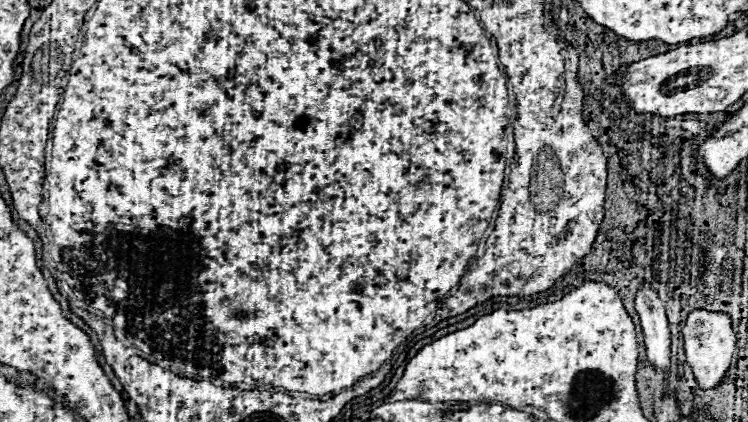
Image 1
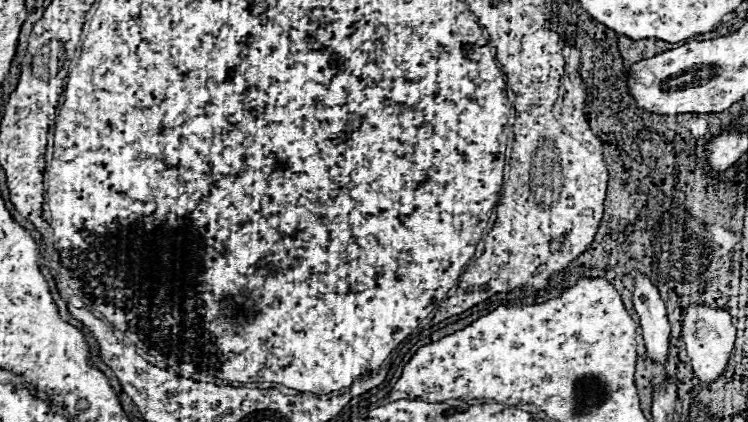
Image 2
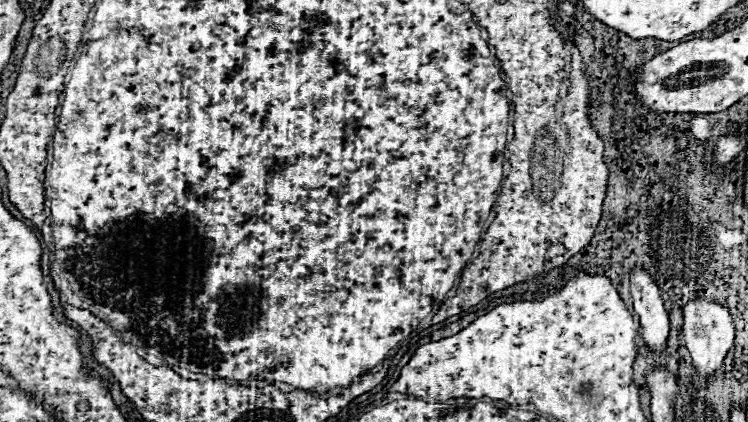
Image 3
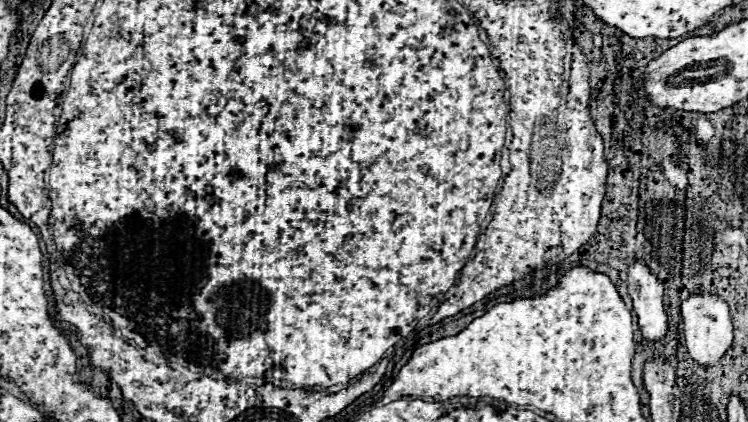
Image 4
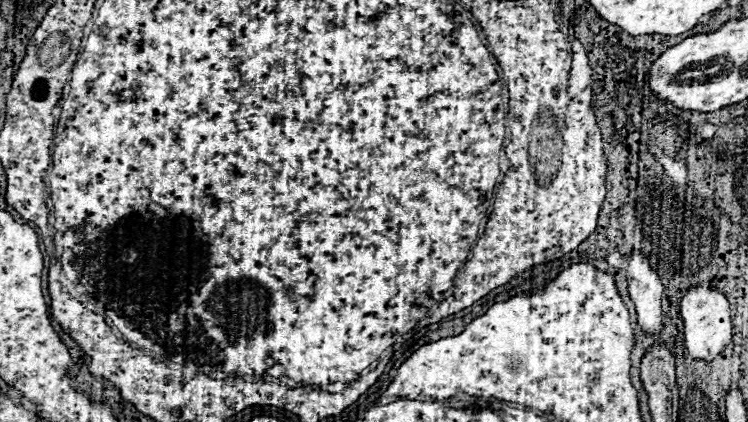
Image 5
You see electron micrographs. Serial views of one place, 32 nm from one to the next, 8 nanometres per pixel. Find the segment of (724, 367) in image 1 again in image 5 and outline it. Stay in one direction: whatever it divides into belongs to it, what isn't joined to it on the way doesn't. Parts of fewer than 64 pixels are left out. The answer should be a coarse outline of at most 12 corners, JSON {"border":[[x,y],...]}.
{"border":[[700,284],[680,302],[690,356],[716,360],[732,342],[728,300]]}

